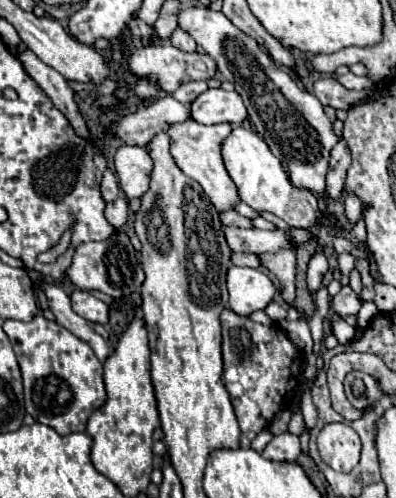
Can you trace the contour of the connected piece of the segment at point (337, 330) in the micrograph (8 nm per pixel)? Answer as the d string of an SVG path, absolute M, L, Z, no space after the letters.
M343 319L333 321L330 326L330 331L341 344L347 344L347 342L353 340L353 336L355 336L355 328L347 324Z

